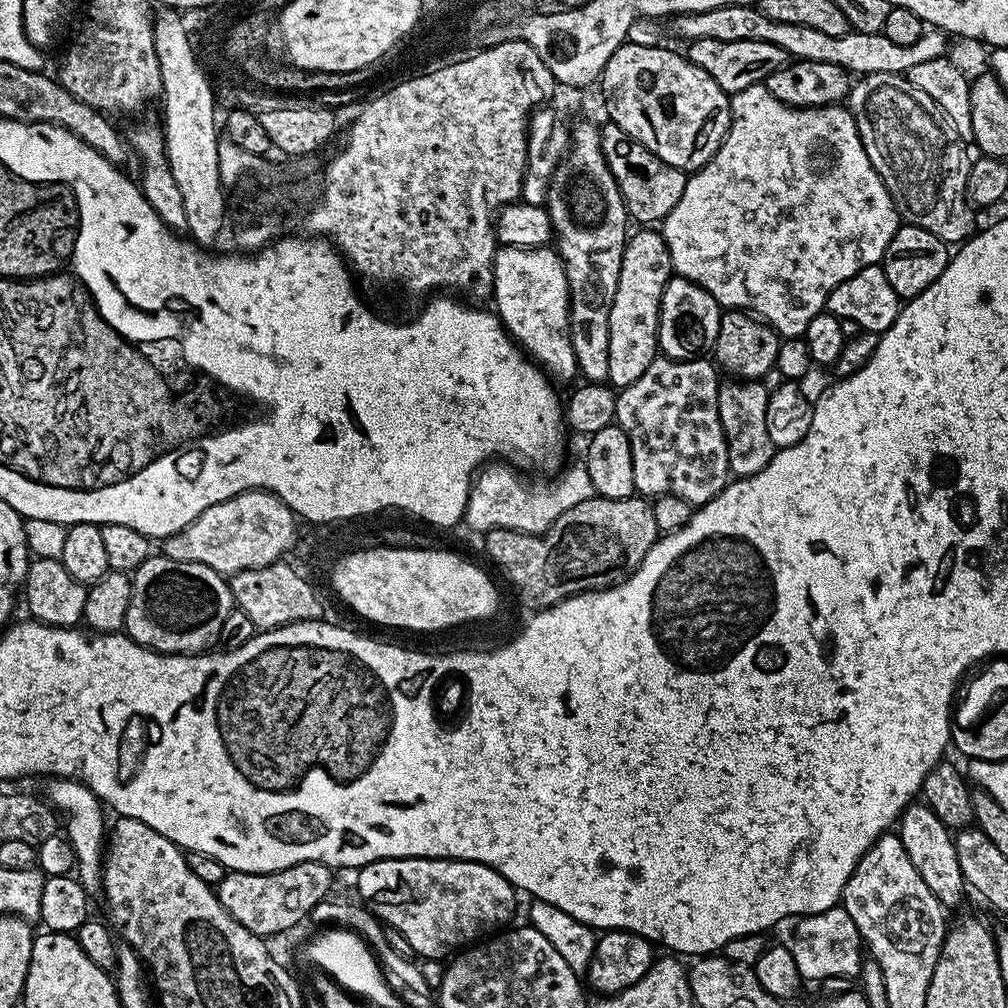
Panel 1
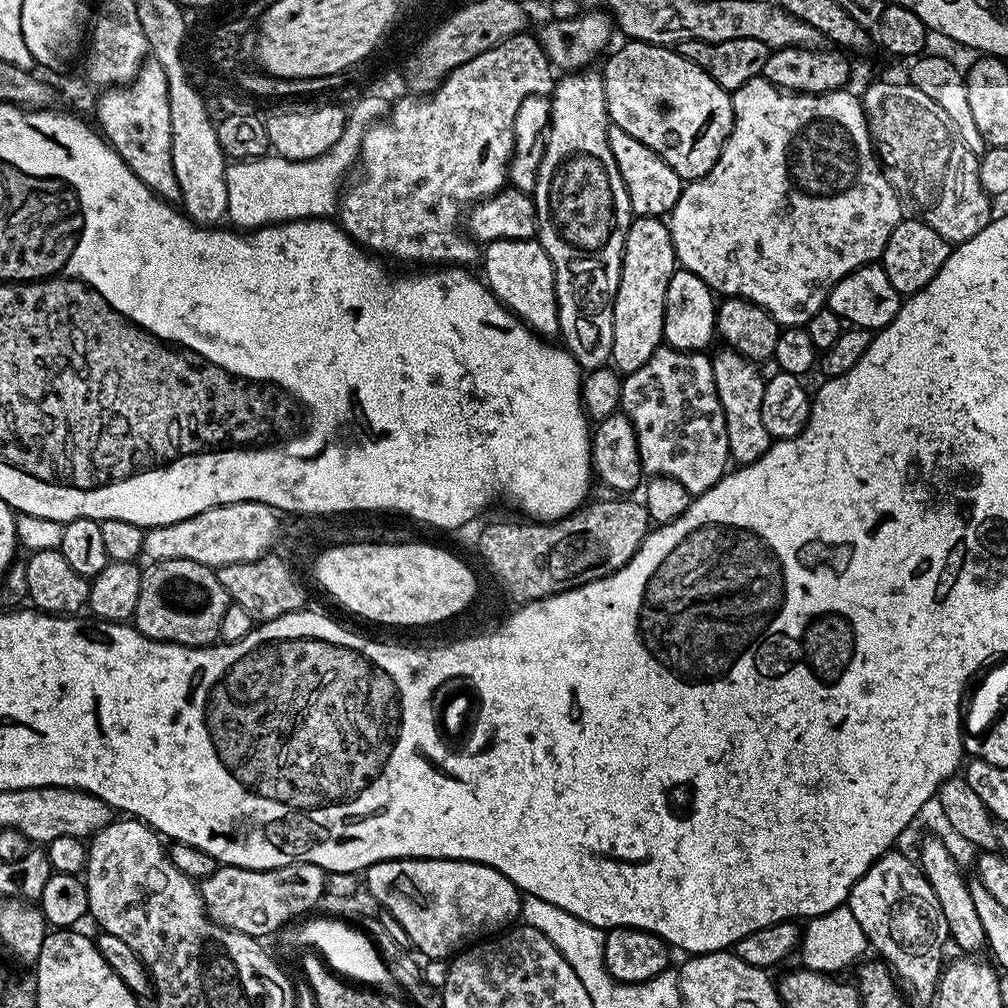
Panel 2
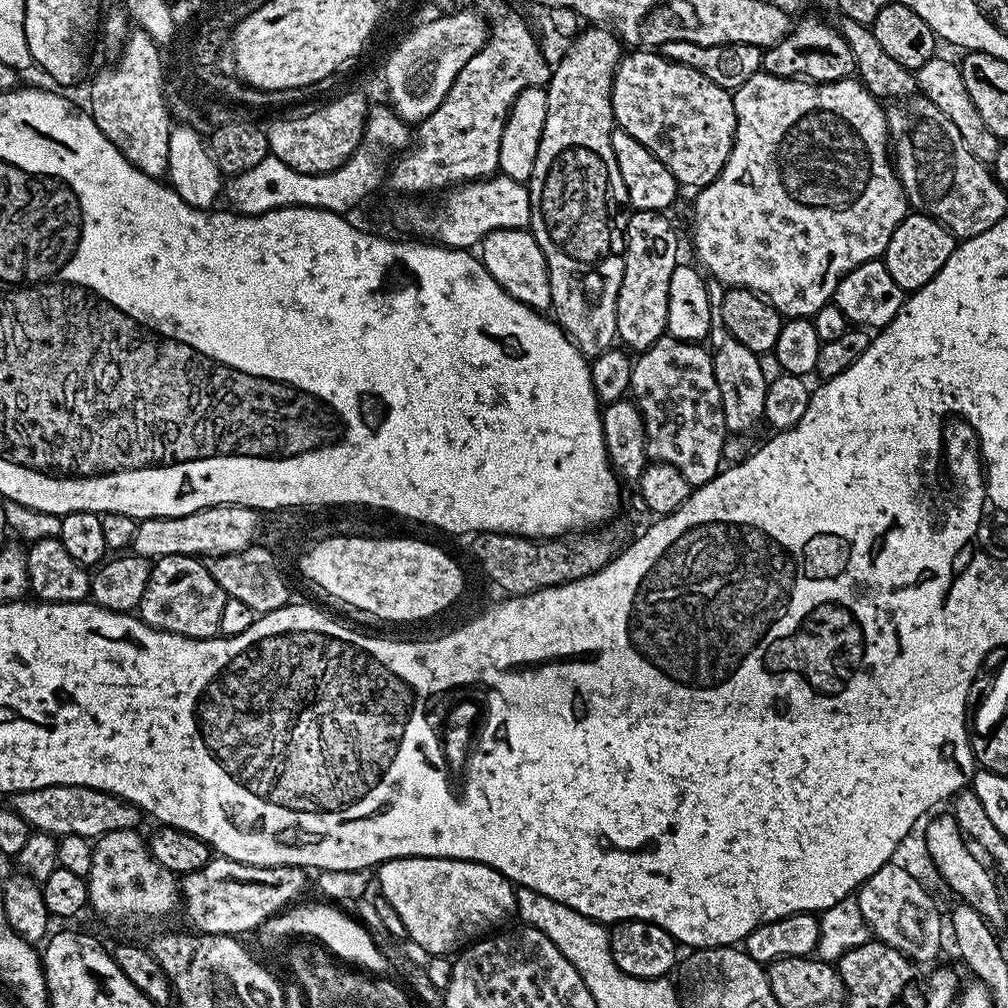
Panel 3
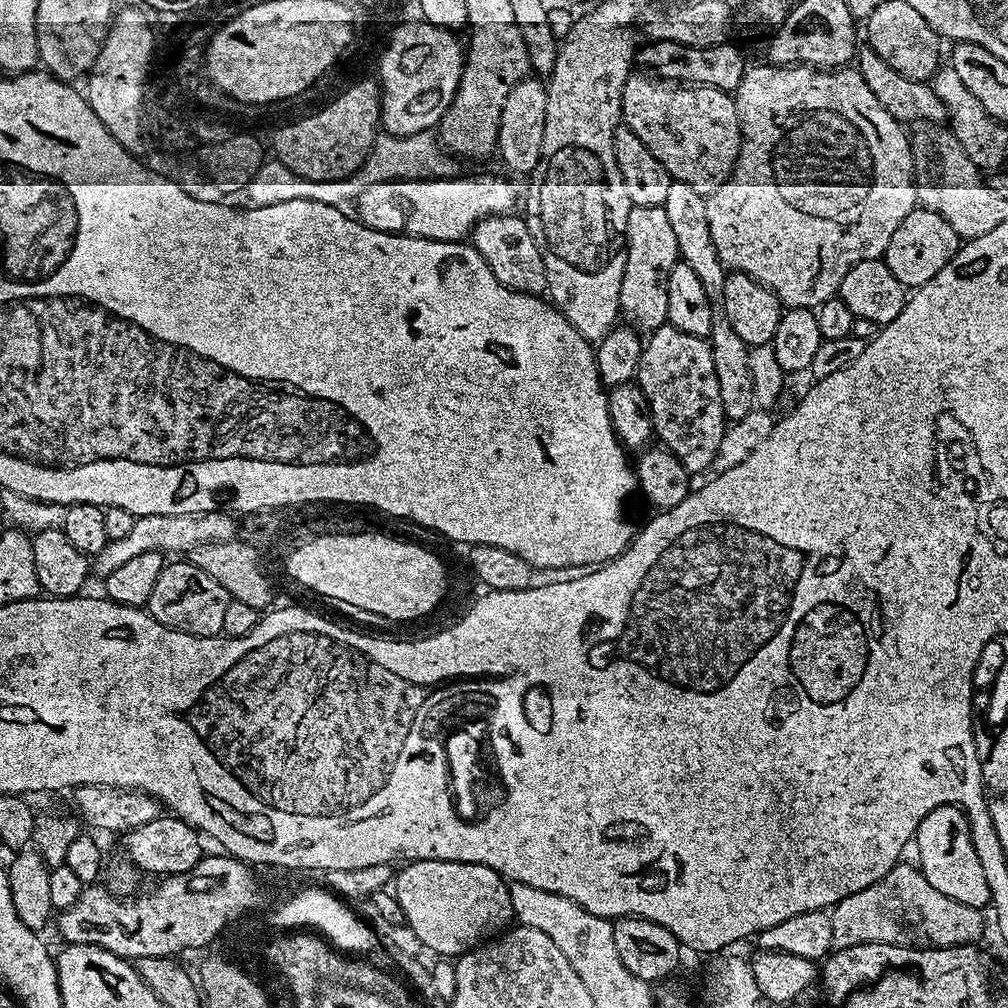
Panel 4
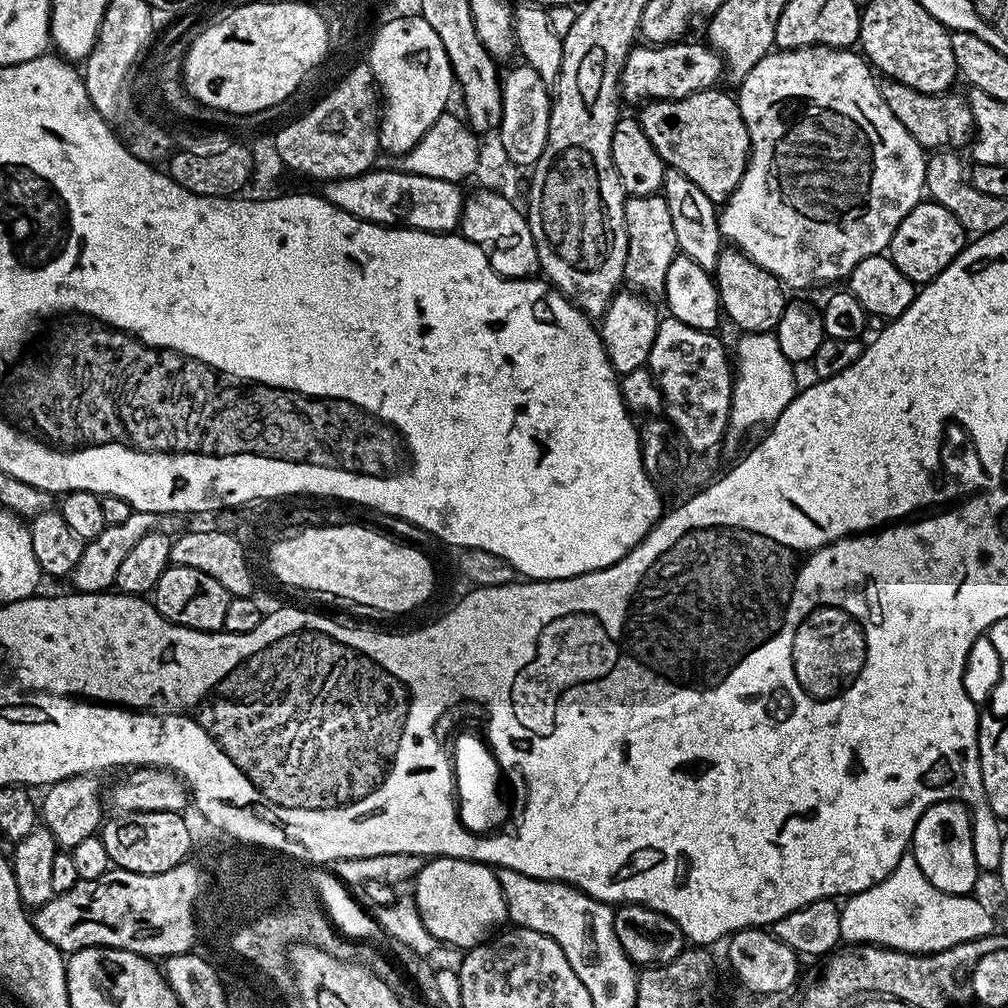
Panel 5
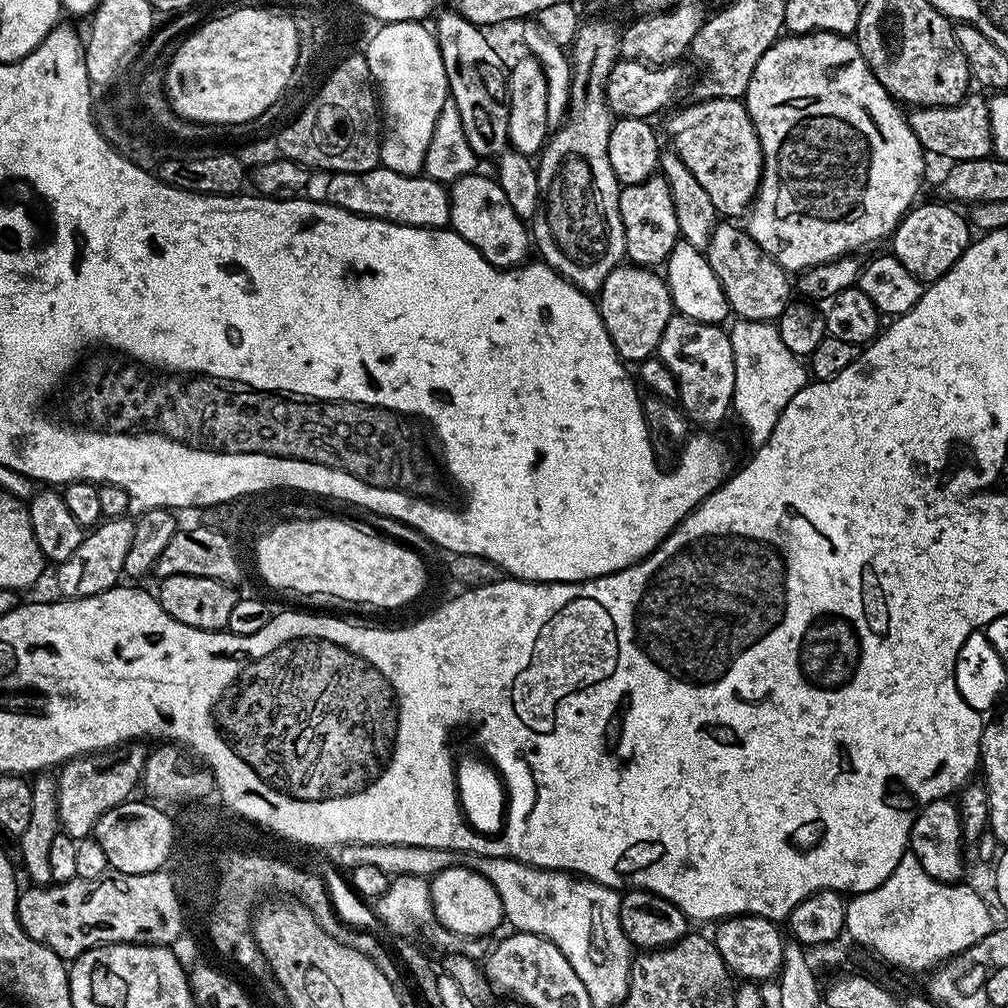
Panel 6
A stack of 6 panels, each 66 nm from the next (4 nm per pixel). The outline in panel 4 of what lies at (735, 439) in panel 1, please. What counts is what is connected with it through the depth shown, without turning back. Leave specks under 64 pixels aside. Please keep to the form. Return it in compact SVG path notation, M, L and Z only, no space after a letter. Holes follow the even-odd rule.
M673 181L663 208L666 210L666 218L669 219L673 229L681 261L688 264L694 270L694 274L698 275L699 282L706 291L706 298L710 299L712 333L706 339L712 346L714 370L718 374L718 386L722 390L722 410L729 421L735 422L745 418L746 414L750 414L754 409L755 382L751 374L753 353L750 351L750 346L742 342L738 334L734 334L734 329L730 326L730 318L726 318L726 306L722 292L725 290L725 278L728 272L710 238L707 199L703 193L688 183Z

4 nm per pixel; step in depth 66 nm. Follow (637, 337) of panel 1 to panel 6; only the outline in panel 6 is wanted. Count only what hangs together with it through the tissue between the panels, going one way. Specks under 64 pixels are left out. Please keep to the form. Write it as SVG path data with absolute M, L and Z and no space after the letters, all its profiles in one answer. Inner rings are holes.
M657 174L646 178L646 182L623 185L618 198L618 214L622 218L625 257L641 266L663 265L681 239L667 178Z

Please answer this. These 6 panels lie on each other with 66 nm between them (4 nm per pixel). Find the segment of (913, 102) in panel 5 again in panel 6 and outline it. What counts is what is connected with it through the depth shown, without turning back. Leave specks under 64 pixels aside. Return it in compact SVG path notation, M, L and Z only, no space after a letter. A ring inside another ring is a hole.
M972 94L961 104L949 108L913 107L907 113L906 119L925 153L932 155L933 152L936 156L945 156L946 159L952 160L948 162L986 160L993 155L990 114L985 97Z

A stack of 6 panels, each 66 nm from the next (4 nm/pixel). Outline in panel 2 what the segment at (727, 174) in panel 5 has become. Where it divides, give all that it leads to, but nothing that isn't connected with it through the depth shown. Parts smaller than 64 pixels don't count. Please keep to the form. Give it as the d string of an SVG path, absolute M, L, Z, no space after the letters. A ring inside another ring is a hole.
M628 40L605 62L602 75L609 121L650 146L678 173L681 181L700 180L718 162L732 132L732 98L729 89L718 86L704 68L687 60L675 47Z

